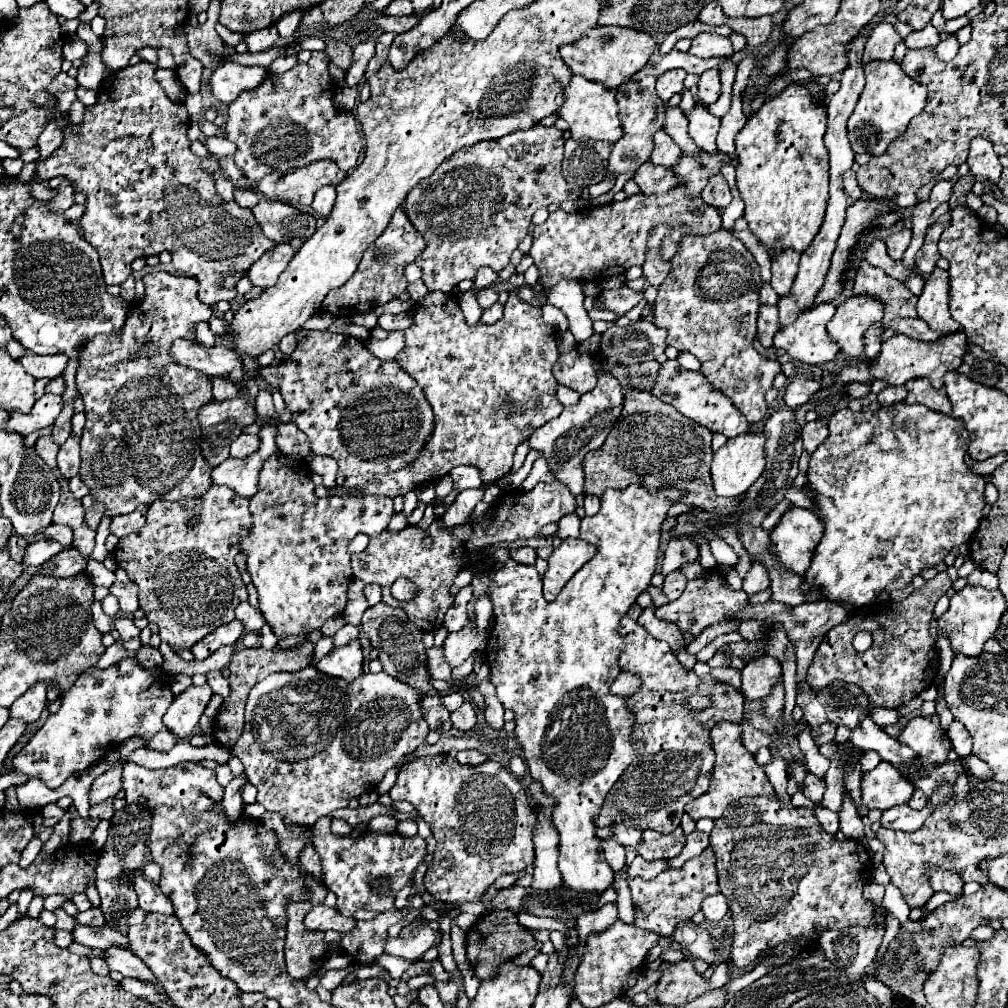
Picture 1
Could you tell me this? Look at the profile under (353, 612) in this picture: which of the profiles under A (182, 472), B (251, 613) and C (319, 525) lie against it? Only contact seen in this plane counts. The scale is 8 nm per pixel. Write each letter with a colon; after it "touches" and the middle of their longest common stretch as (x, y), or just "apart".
A: apart
B: apart
C: touches (346, 596)

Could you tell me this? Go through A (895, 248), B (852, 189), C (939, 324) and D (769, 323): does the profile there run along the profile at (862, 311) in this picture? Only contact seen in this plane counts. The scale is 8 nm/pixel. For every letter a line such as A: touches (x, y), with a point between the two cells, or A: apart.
A: apart
B: apart
C: apart
D: apart

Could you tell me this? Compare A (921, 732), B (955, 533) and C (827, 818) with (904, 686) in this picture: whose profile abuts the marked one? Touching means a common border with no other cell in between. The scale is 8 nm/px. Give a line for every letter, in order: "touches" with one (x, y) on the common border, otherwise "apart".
A: apart
B: touches (867, 604)
C: apart

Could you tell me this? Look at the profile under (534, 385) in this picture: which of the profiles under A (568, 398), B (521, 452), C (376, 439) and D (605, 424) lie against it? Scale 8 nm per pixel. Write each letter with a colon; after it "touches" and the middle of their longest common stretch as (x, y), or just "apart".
A: touches (557, 397)
B: touches (514, 453)
C: touches (432, 423)
D: touches (546, 423)

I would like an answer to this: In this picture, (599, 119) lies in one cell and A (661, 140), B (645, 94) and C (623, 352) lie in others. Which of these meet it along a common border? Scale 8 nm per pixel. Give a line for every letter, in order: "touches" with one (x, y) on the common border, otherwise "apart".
A: apart
B: touches (619, 117)
C: apart

